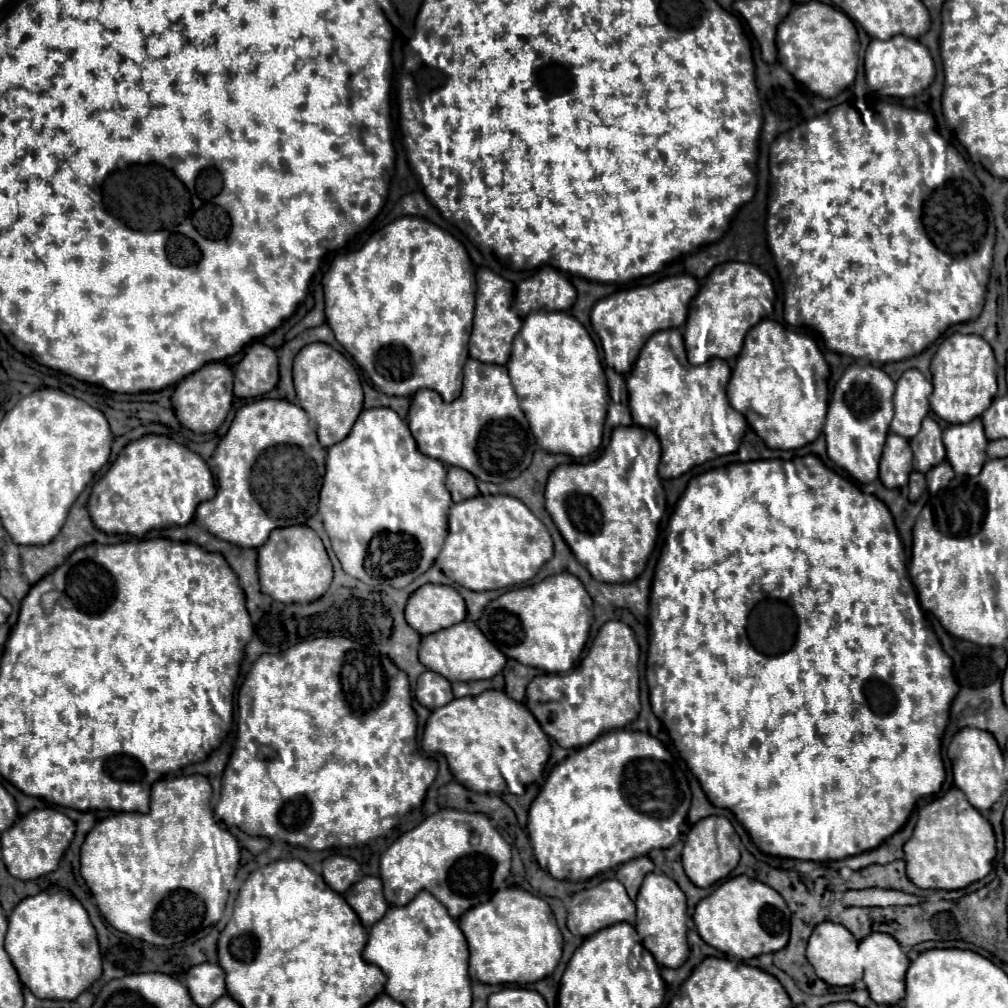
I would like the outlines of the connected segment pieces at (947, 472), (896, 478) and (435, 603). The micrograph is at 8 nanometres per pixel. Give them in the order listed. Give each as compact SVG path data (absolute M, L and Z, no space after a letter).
M944 461L944 463L936 465L934 469L930 469L926 473L926 481L928 481L930 493L936 493L940 489L944 489L948 485L948 481L952 481L952 477L954 477L954 469L950 467L948 461Z
M890 433L879 463L879 479L884 487L904 487L908 483L910 471L913 471L912 461L913 452L908 445L908 439Z
M422 585L410 595L406 605L406 621L420 635L436 633L464 619L464 599L448 585Z

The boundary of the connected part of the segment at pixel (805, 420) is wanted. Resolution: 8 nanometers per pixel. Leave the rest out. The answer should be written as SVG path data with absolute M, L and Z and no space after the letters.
M764 319L748 331L726 391L732 407L746 417L749 426L770 449L798 449L812 443L824 427L830 399L830 374L830 367L815 341L804 334L788 331L778 321Z

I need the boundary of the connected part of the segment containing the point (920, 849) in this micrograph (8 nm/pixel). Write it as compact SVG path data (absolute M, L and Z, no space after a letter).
M950 789L920 809L912 837L904 845L908 879L920 889L964 889L984 879L996 857L992 825L968 803L960 789Z

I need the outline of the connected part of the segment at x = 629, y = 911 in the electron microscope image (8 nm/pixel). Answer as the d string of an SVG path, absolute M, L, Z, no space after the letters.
M606 879L600 885L592 887L592 889L584 889L572 897L572 905L568 909L568 929L572 935L588 937L604 927L610 927L610 925L616 925L622 921L634 925L636 909L634 909L634 901L628 897L624 885L618 879Z

